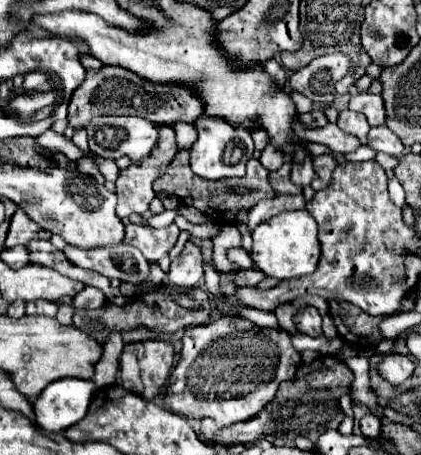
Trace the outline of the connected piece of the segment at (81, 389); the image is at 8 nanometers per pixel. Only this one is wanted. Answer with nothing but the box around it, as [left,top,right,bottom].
[34,379,96,431]

